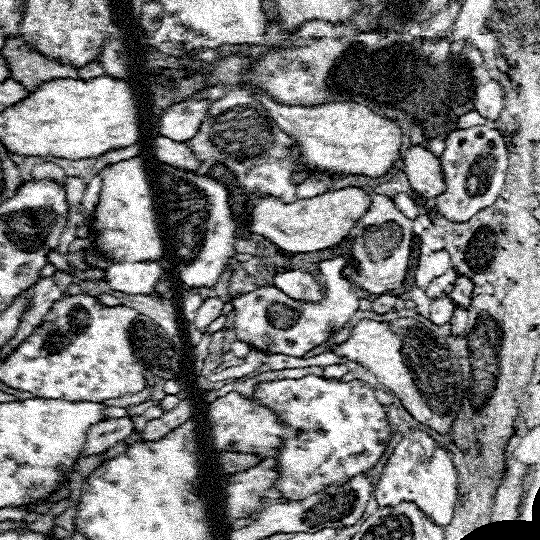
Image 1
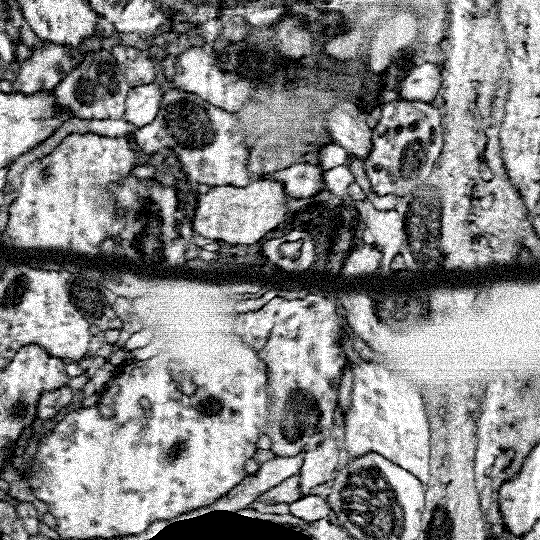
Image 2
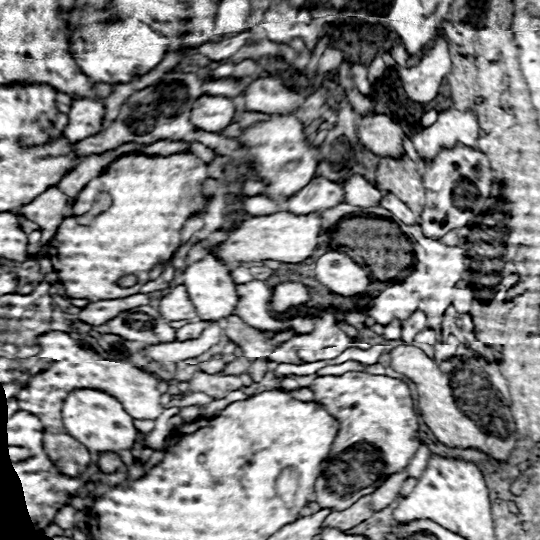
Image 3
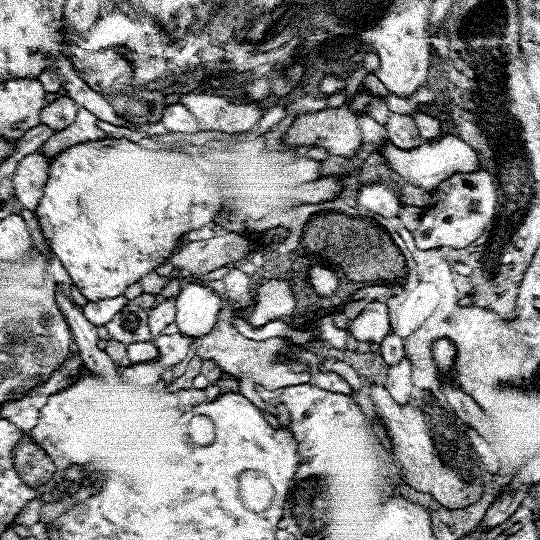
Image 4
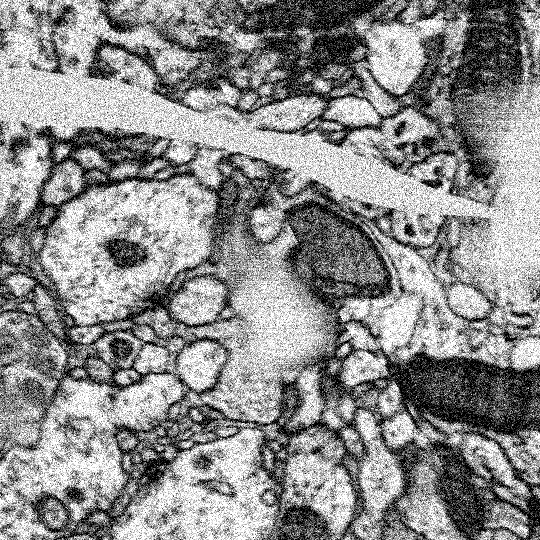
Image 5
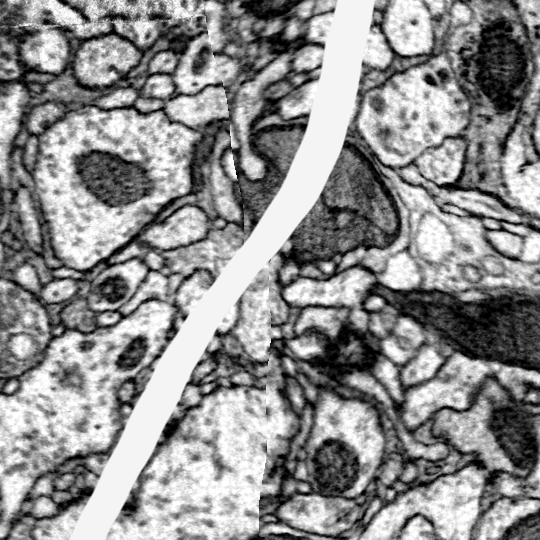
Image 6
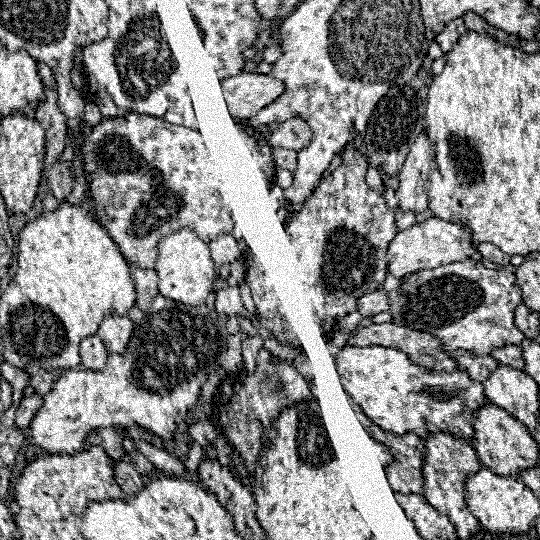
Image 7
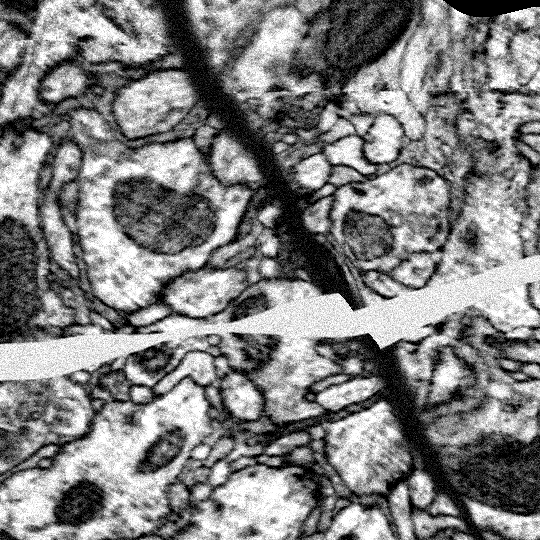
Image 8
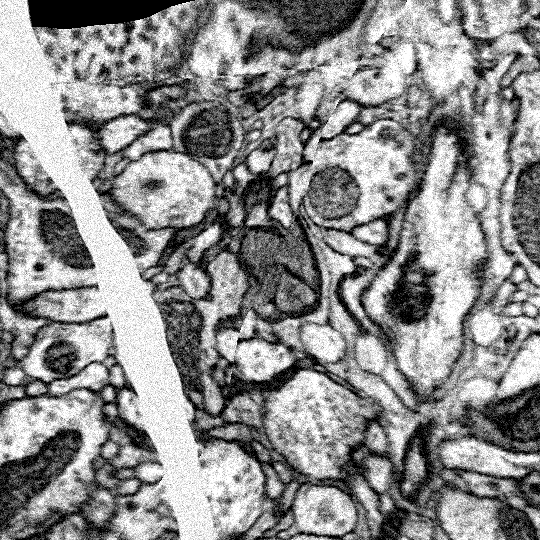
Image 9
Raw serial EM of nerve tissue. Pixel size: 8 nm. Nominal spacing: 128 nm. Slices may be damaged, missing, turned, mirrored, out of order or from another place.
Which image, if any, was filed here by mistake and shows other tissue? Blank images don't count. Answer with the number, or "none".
7

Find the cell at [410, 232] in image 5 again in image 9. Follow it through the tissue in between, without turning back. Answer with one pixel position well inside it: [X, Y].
[377, 233]

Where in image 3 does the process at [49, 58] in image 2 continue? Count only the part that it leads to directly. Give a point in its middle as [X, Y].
[87, 116]

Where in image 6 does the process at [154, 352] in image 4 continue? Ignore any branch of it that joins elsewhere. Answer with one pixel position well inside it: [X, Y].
[105, 319]

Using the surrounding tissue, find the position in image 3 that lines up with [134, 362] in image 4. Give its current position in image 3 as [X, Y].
[137, 354]

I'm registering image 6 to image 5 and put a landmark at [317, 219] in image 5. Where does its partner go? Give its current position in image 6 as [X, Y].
[349, 153]

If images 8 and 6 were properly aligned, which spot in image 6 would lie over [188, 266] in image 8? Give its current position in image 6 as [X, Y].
[136, 214]

